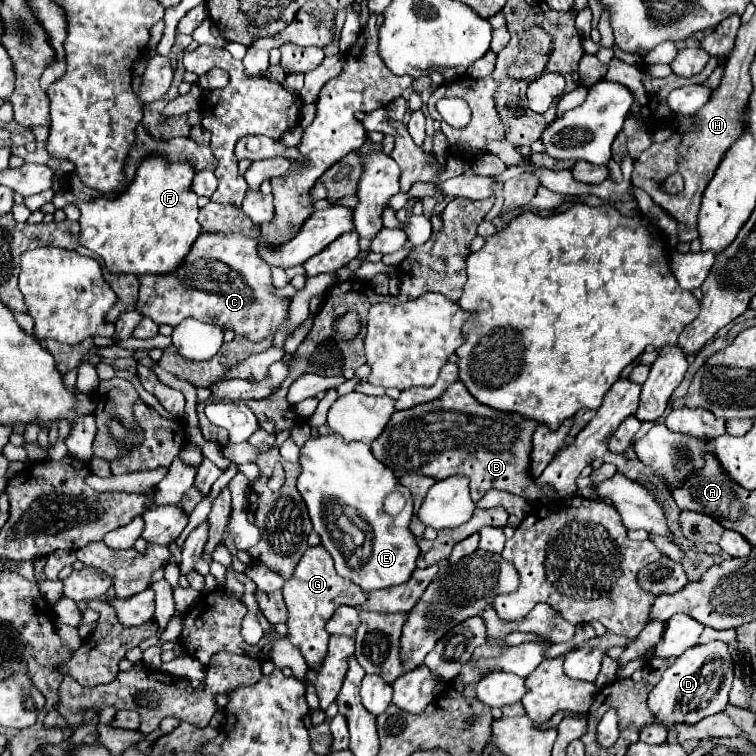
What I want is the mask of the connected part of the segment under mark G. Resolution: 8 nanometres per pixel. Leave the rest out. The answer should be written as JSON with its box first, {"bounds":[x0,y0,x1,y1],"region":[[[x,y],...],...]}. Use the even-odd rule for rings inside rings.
{"bounds":[282,545,364,671],"region":[[[320,545],[320,547],[306,549],[294,575],[290,579],[286,579],[282,593],[284,593],[284,601],[288,607],[288,621],[286,621],[288,639],[292,645],[296,645],[302,651],[310,669],[318,671],[326,657],[328,639],[330,639],[330,633],[326,631],[326,621],[334,615],[334,611],[340,605],[362,605],[364,591],[358,585],[350,583],[348,579],[342,579],[336,573],[330,553]]]}

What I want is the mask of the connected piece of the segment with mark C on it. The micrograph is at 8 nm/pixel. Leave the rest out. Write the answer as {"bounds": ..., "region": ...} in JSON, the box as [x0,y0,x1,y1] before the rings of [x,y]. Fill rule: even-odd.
{"bounds":[136,233,292,341],"region":[[[204,233],[192,247],[186,263],[174,275],[142,275],[140,301],[136,305],[158,325],[176,327],[182,319],[194,317],[214,323],[238,337],[262,341],[274,337],[286,321],[292,299],[274,295],[270,265],[256,253],[256,239],[242,235]]]}

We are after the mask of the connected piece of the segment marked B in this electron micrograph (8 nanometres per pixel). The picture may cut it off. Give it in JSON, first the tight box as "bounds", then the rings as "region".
{"bounds":[372,381,558,501],"region":[[[462,381],[452,383],[442,399],[422,403],[418,407],[396,411],[386,431],[372,443],[372,453],[390,467],[396,477],[422,473],[434,479],[466,475],[470,479],[470,495],[478,501],[486,491],[500,489],[522,495],[528,501],[540,497],[556,499],[558,491],[550,485],[540,485],[530,473],[532,435],[538,421],[518,413],[494,411],[478,403]]]}

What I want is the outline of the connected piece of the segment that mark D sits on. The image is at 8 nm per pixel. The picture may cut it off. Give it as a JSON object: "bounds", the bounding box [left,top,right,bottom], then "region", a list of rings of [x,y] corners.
{"bounds":[648,641,734,723],"region":[[[712,641],[706,645],[694,645],[686,649],[672,667],[668,667],[660,683],[648,695],[648,709],[660,719],[660,723],[698,723],[708,715],[716,715],[726,709],[734,673],[722,671],[730,659],[730,649],[724,641]]]}

